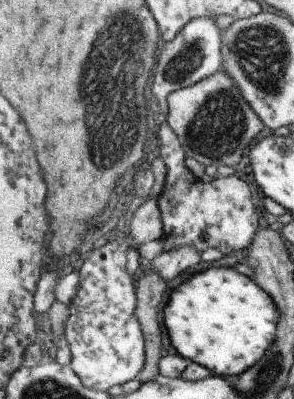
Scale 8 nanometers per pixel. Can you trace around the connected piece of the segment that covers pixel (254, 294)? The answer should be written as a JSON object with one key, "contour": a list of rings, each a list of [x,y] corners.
{"contour":[[[234,267],[207,268],[181,283],[163,310],[168,337],[183,358],[208,368],[217,377],[237,376],[251,368],[266,353],[275,338],[278,308],[263,288]]]}

